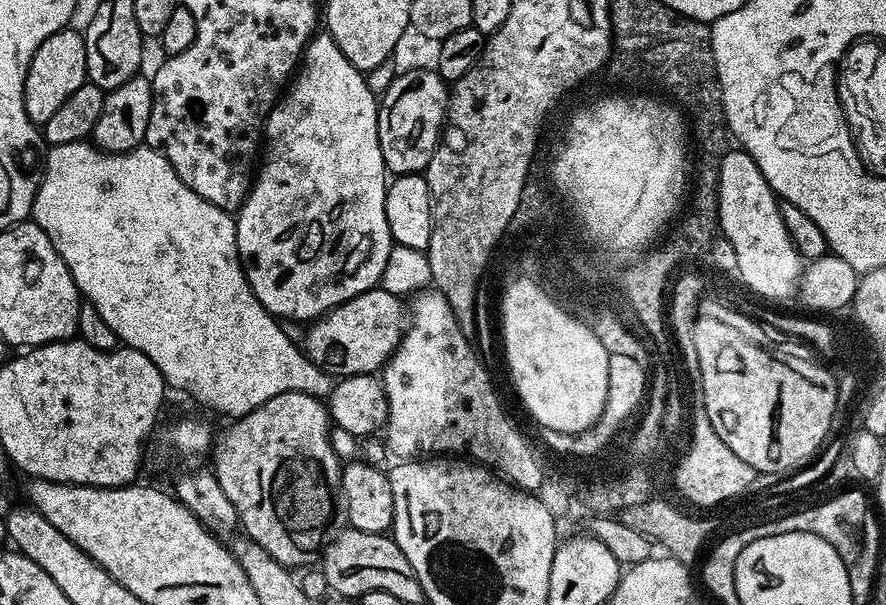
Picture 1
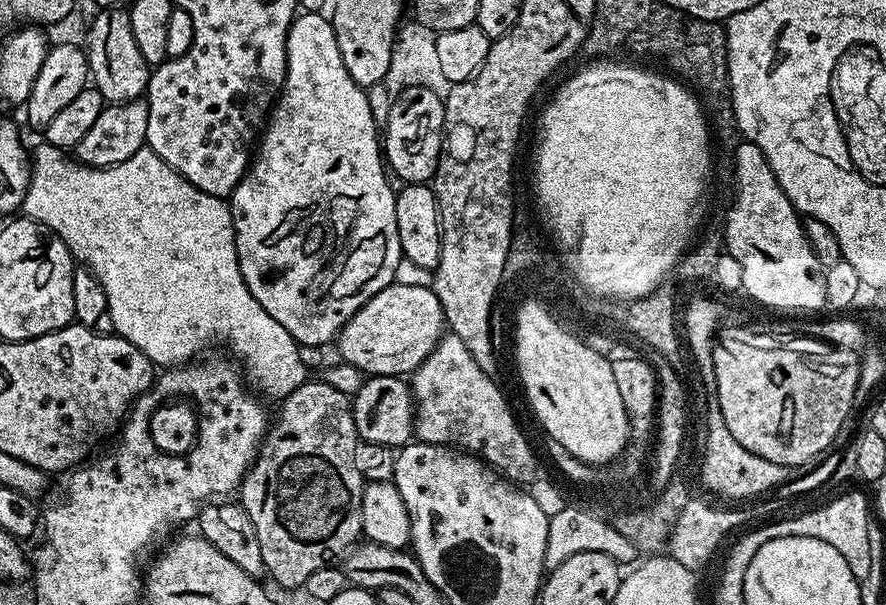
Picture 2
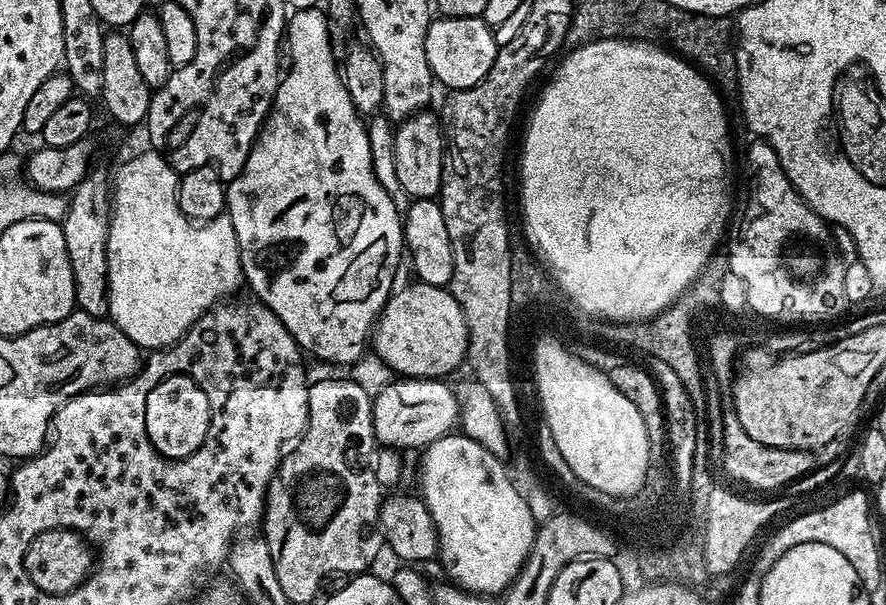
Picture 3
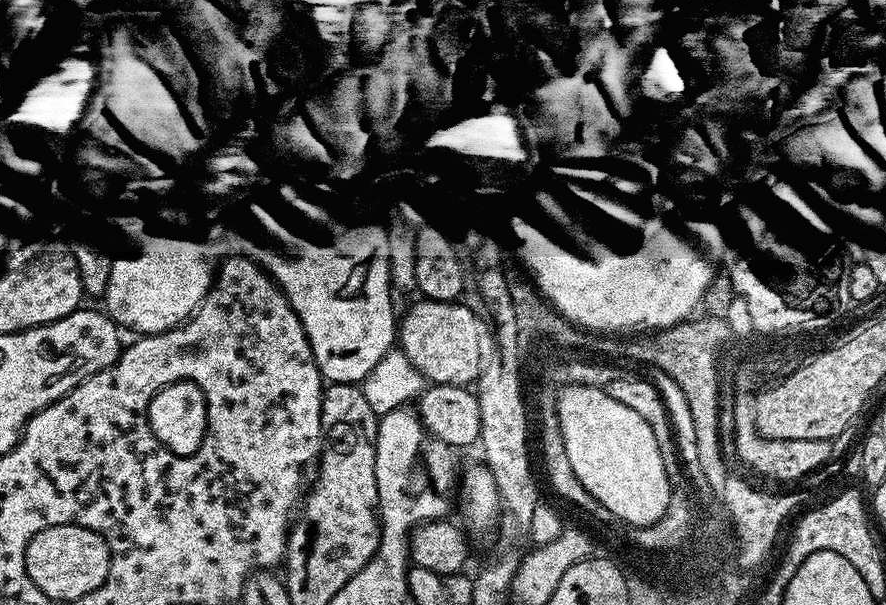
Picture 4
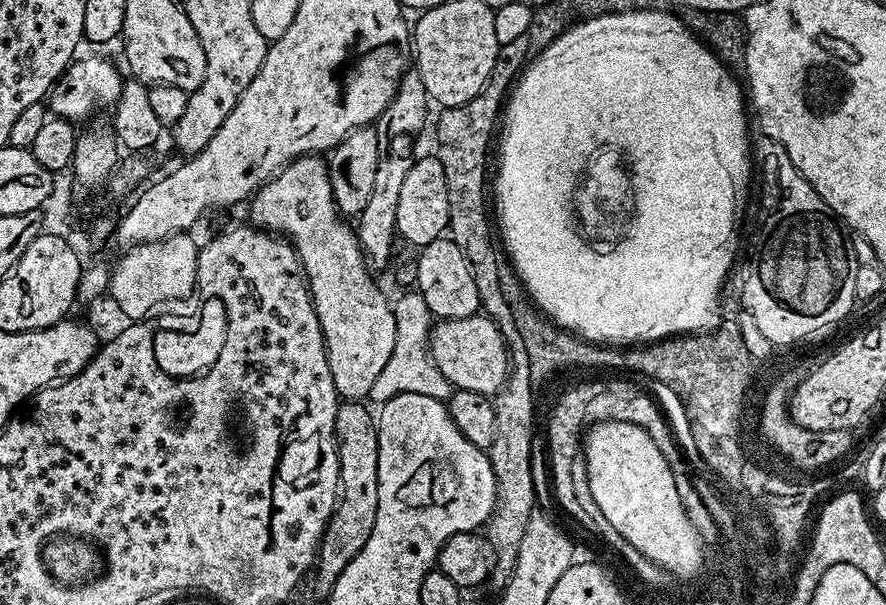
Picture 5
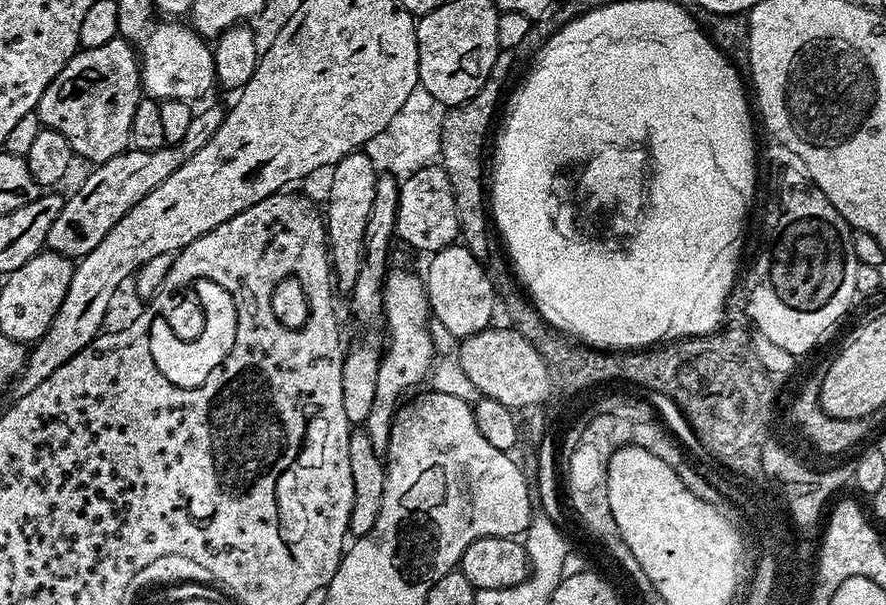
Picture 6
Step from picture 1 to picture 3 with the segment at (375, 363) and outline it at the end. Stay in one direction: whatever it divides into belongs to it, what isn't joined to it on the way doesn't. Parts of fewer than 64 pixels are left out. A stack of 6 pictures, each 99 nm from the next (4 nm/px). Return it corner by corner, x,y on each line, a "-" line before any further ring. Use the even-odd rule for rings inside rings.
411,282
405,288
397,287
392,295
388,297
384,304
384,309
380,311
380,317
376,319
376,326
372,329
370,337
370,348
375,356
380,358
386,366
392,368
393,373
399,374
404,378
448,378
448,375
455,370
459,364
465,363
468,354
468,327
466,320
462,314
462,306
458,306
458,302
452,297
451,291
447,287
439,288
438,286
430,286
429,284
422,284
419,282

